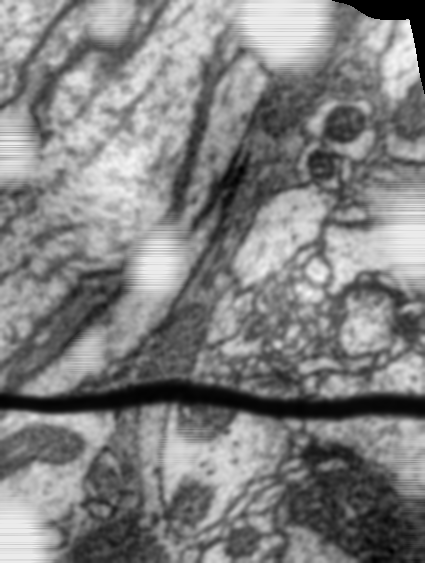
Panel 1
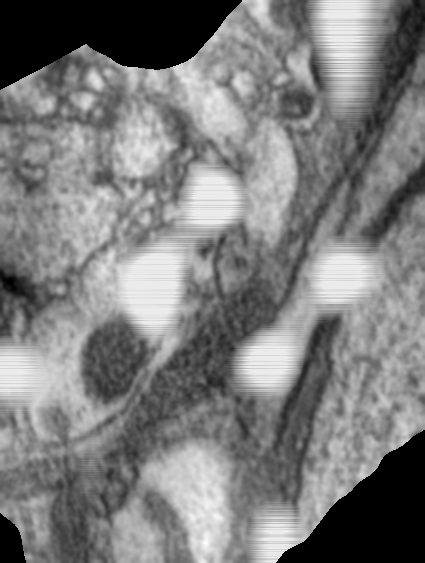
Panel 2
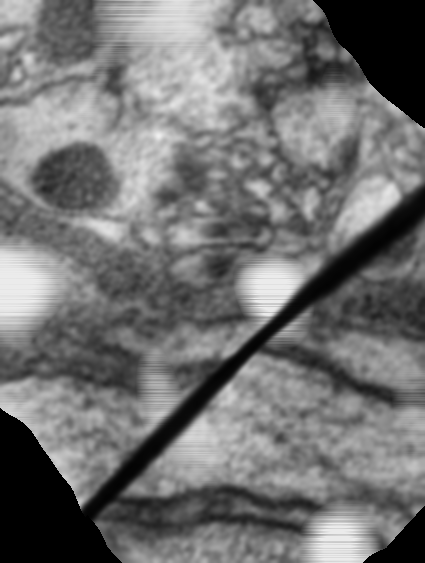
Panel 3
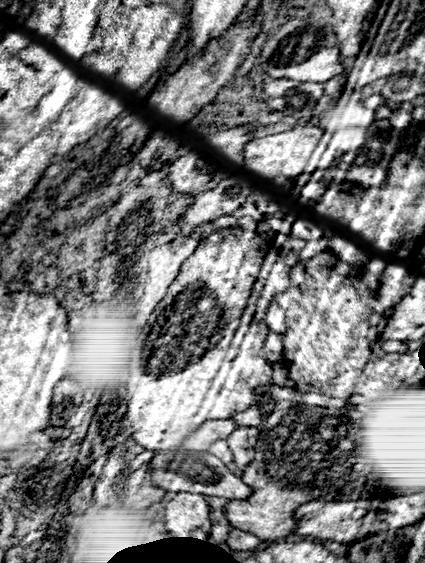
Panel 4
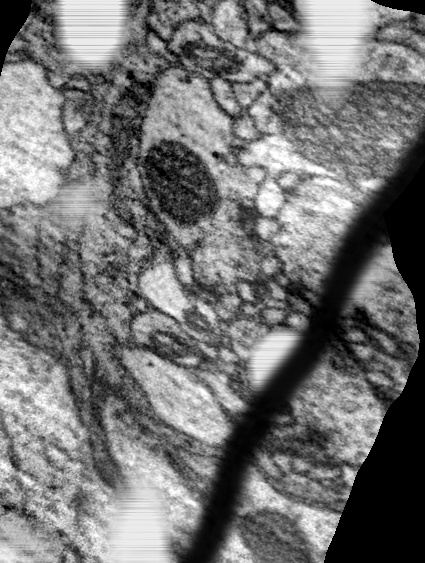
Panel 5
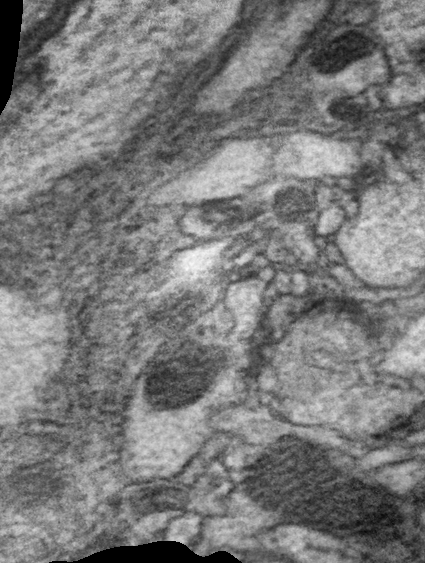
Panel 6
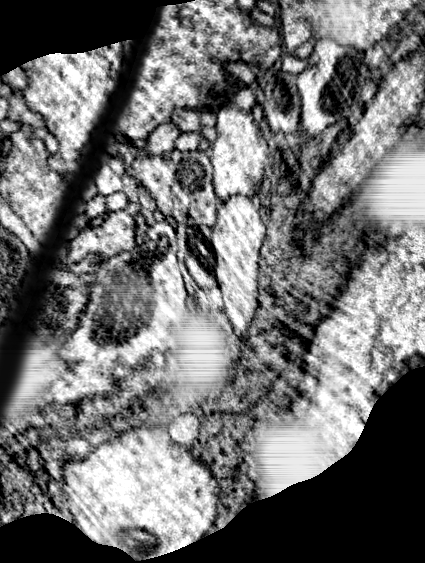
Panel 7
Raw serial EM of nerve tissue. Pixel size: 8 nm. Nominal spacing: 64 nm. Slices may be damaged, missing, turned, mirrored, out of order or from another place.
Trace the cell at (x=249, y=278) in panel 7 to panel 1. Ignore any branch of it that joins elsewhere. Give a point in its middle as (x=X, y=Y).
(x=279, y=229)

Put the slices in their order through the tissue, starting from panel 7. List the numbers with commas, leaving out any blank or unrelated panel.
7, 6, 5, 4, 3, 2, 1

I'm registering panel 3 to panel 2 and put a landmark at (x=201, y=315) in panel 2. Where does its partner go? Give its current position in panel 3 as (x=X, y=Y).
(x=148, y=249)

